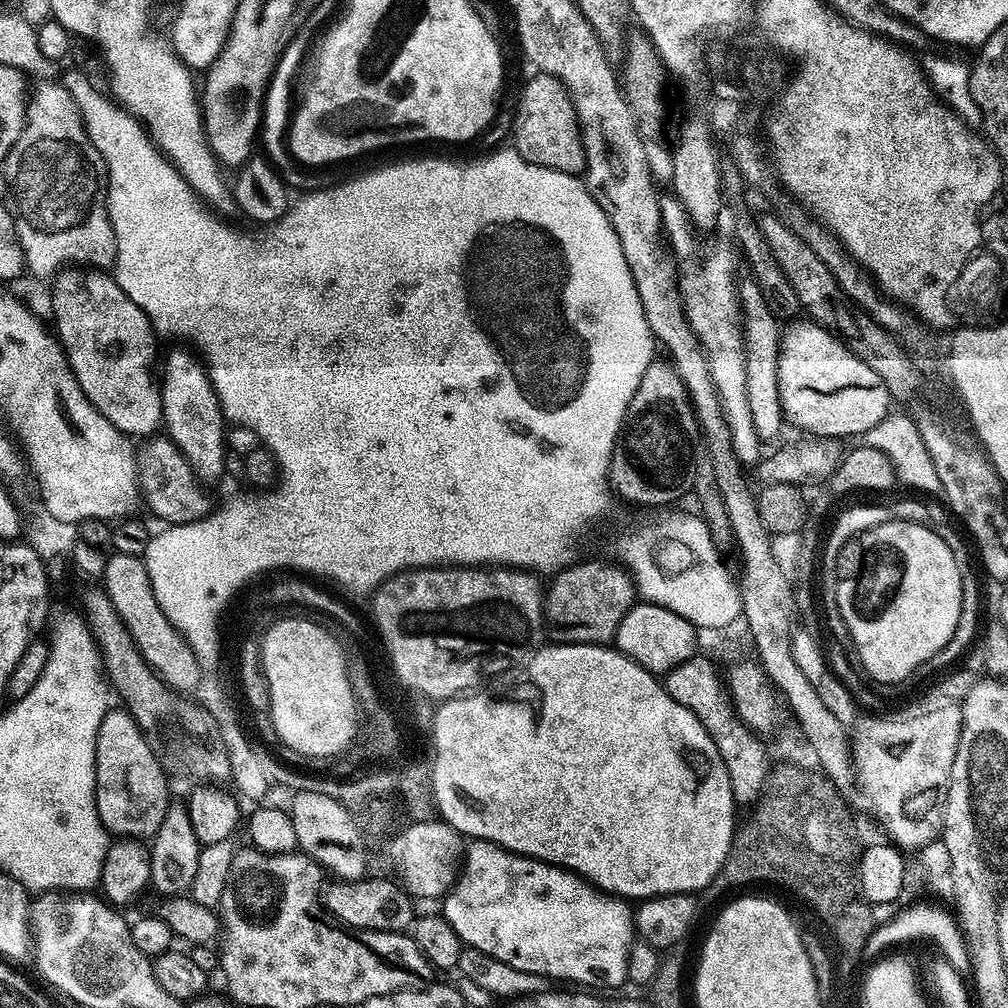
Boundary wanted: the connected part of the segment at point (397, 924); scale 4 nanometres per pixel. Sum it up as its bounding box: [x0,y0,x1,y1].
[317,878,413,932]

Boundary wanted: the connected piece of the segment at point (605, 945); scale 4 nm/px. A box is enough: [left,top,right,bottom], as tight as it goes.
[442,840,634,990]

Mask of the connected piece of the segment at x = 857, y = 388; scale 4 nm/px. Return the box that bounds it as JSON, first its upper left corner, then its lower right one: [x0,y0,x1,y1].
[778,322,890,438]

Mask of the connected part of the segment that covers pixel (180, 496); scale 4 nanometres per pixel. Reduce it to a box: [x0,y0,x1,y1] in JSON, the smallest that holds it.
[136,438,210,525]

